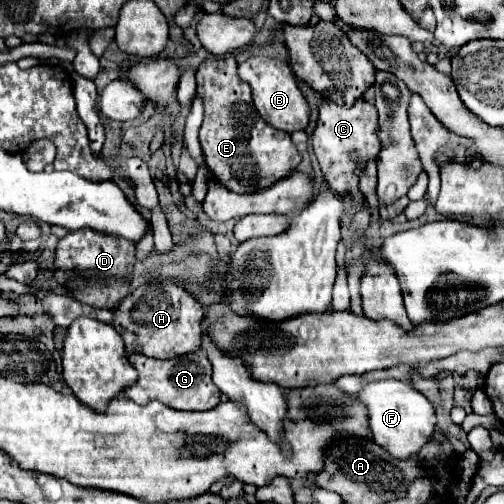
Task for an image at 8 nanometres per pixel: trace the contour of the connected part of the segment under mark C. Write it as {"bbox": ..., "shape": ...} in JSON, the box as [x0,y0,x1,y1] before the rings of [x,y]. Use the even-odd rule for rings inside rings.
{"bbox":[310,92,380,204],"shape":[[[314,92],[314,94],[316,98],[320,98],[320,104],[318,104],[318,122],[310,138],[312,138],[312,148],[320,162],[322,174],[328,180],[328,184],[334,190],[338,190],[342,198],[348,198],[354,204],[364,204],[364,194],[358,188],[358,182],[366,168],[366,162],[370,158],[378,158],[380,154],[380,138],[378,138],[380,126],[378,126],[376,106],[364,98],[358,98],[358,102],[346,108],[346,106],[332,102],[330,98],[324,98],[324,94],[320,92]],[[352,154],[358,154],[362,162],[360,164],[354,162],[350,158]]]}

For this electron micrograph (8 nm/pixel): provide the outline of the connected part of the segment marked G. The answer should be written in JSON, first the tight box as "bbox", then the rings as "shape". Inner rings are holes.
{"bbox":[124,350,220,410],"shape":[[[204,350],[202,356],[192,352],[174,360],[160,360],[144,354],[130,354],[128,360],[138,370],[138,380],[124,388],[124,394],[134,402],[146,404],[150,400],[158,400],[176,410],[210,410],[220,402],[220,390],[212,382],[212,366]]]}

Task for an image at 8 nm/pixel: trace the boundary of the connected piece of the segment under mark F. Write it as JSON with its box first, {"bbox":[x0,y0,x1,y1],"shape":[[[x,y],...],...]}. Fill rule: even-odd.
{"bbox":[356,378,436,458],"shape":[[[394,378],[364,382],[356,398],[366,406],[368,424],[374,434],[374,442],[384,446],[396,458],[414,456],[436,430],[436,416],[432,404],[408,382]]]}

